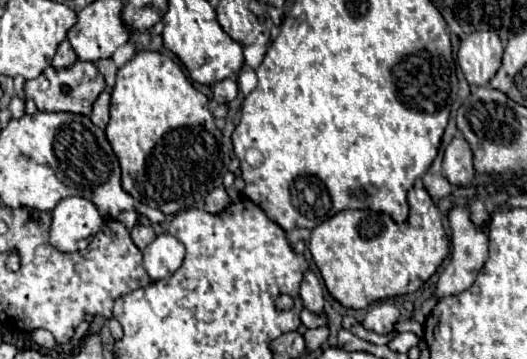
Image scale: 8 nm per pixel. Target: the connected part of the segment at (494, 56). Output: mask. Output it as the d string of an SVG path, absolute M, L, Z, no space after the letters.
M493 31L471 33L457 51L457 63L469 85L487 85L501 67L503 45Z

